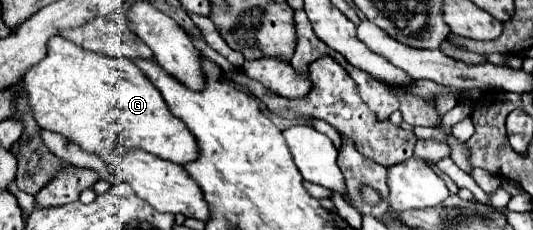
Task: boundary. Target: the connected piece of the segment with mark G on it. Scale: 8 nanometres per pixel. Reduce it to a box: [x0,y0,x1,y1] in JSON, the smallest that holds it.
[24,37,200,165]

